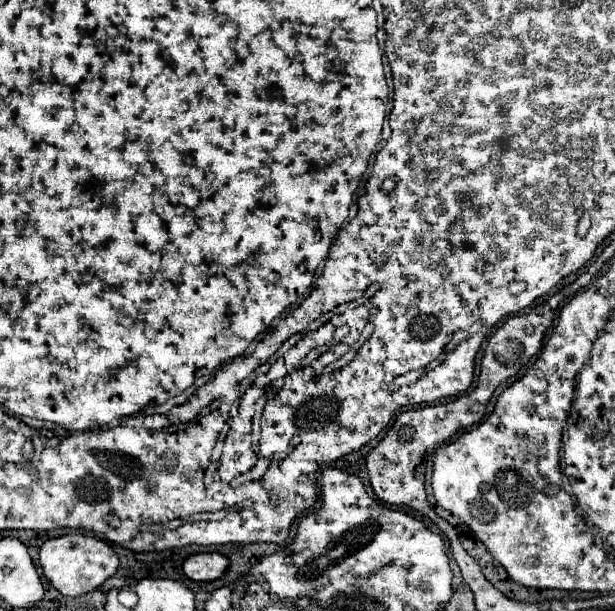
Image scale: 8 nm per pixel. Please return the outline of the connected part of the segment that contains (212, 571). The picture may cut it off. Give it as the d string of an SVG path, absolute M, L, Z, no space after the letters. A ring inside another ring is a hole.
M195 553L183 561L183 573L193 581L215 581L225 573L227 563L221 553Z

